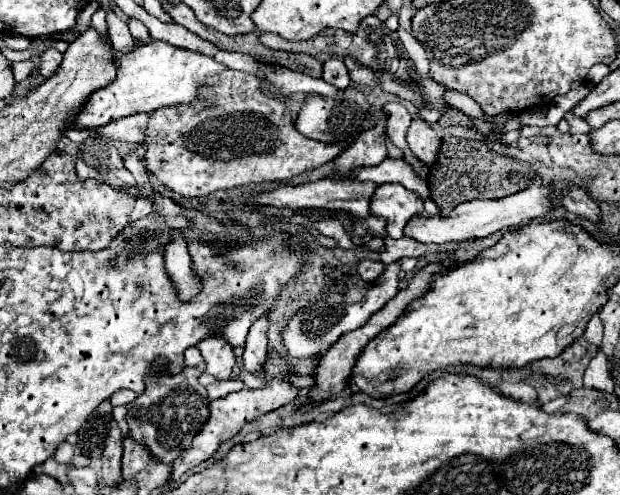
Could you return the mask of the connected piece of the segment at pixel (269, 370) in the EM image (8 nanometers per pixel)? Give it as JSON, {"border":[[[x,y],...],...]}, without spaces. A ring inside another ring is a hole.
{"border":[[[270,353],[266,357],[266,363],[262,367],[262,373],[264,373],[264,379],[266,379],[266,385],[260,387],[260,389],[242,389],[242,391],[236,391],[236,393],[228,393],[226,397],[222,399],[214,399],[208,403],[208,409],[210,409],[210,415],[208,415],[208,423],[204,423],[204,427],[200,429],[200,435],[196,435],[196,439],[192,441],[192,447],[186,449],[182,453],[182,461],[188,463],[190,467],[196,467],[200,465],[202,461],[208,461],[214,457],[214,453],[218,451],[218,447],[226,441],[230,441],[248,421],[264,415],[264,413],[270,413],[278,407],[284,407],[286,403],[294,401],[298,397],[298,389],[290,385],[290,375],[292,375],[292,367],[288,365],[288,359],[280,357],[278,353]]]}

